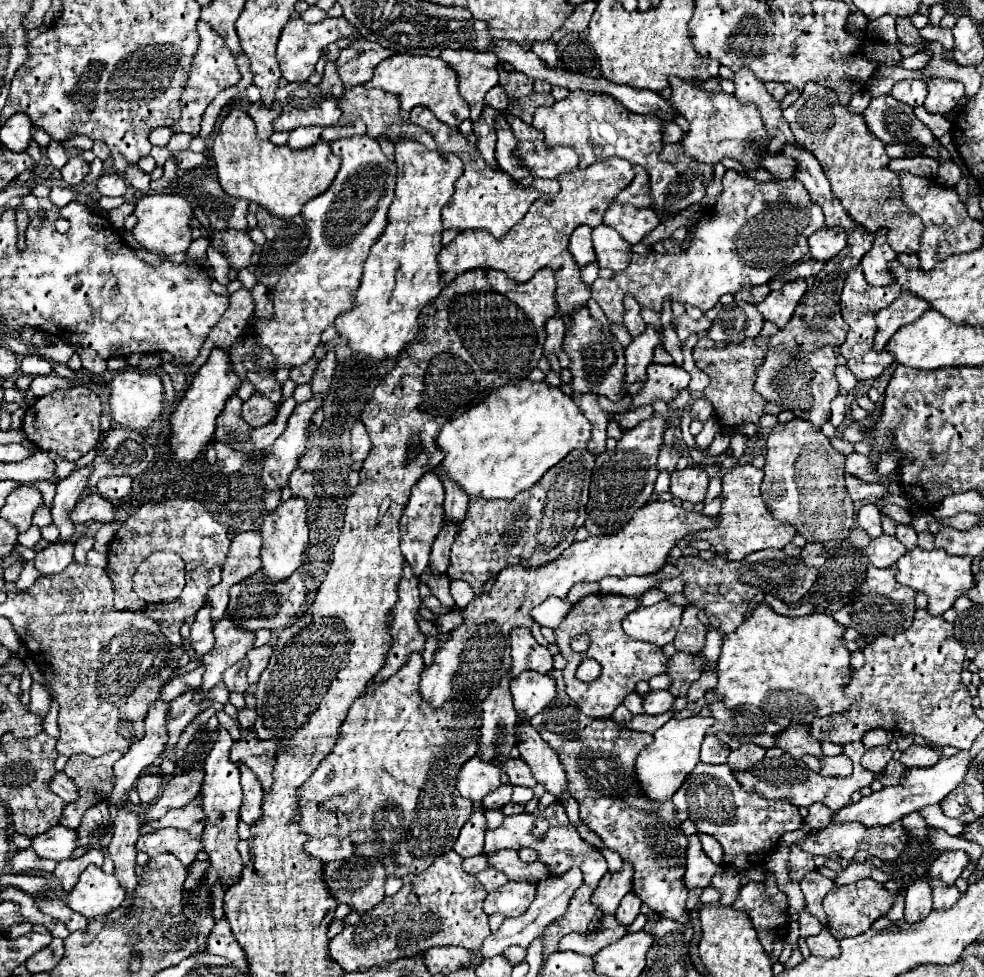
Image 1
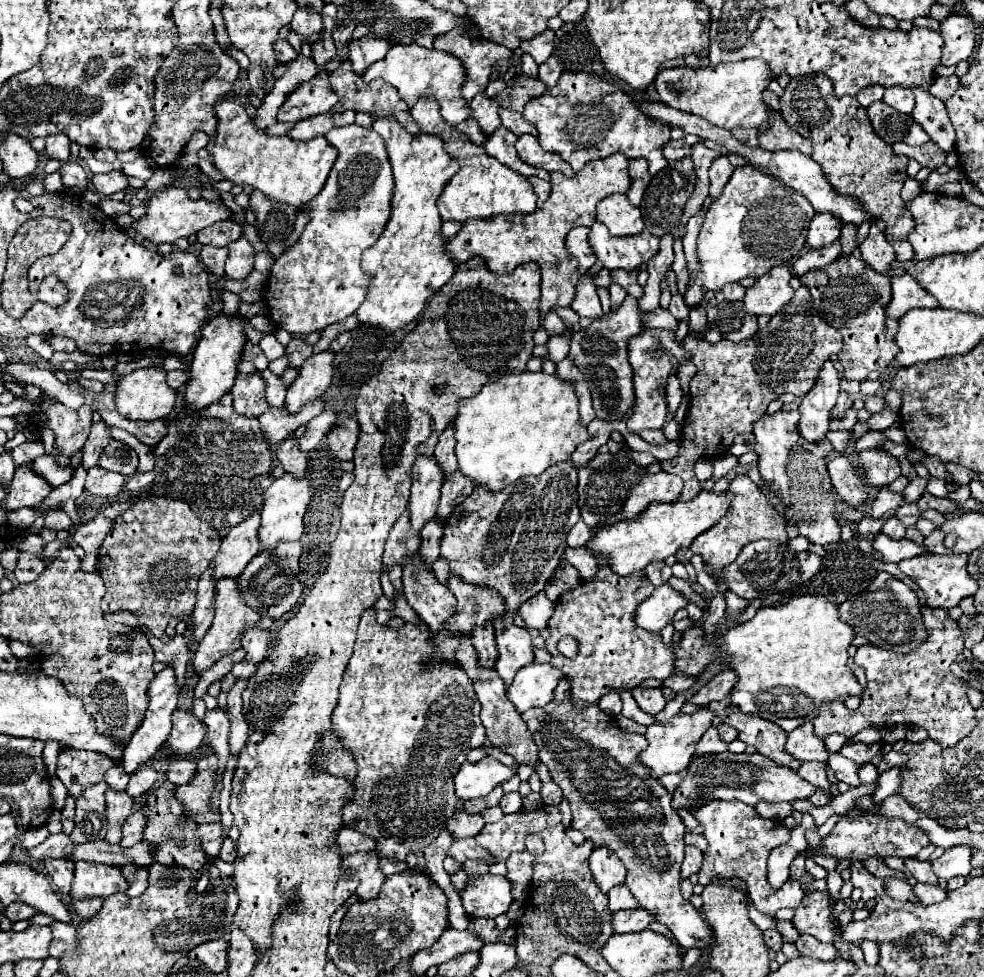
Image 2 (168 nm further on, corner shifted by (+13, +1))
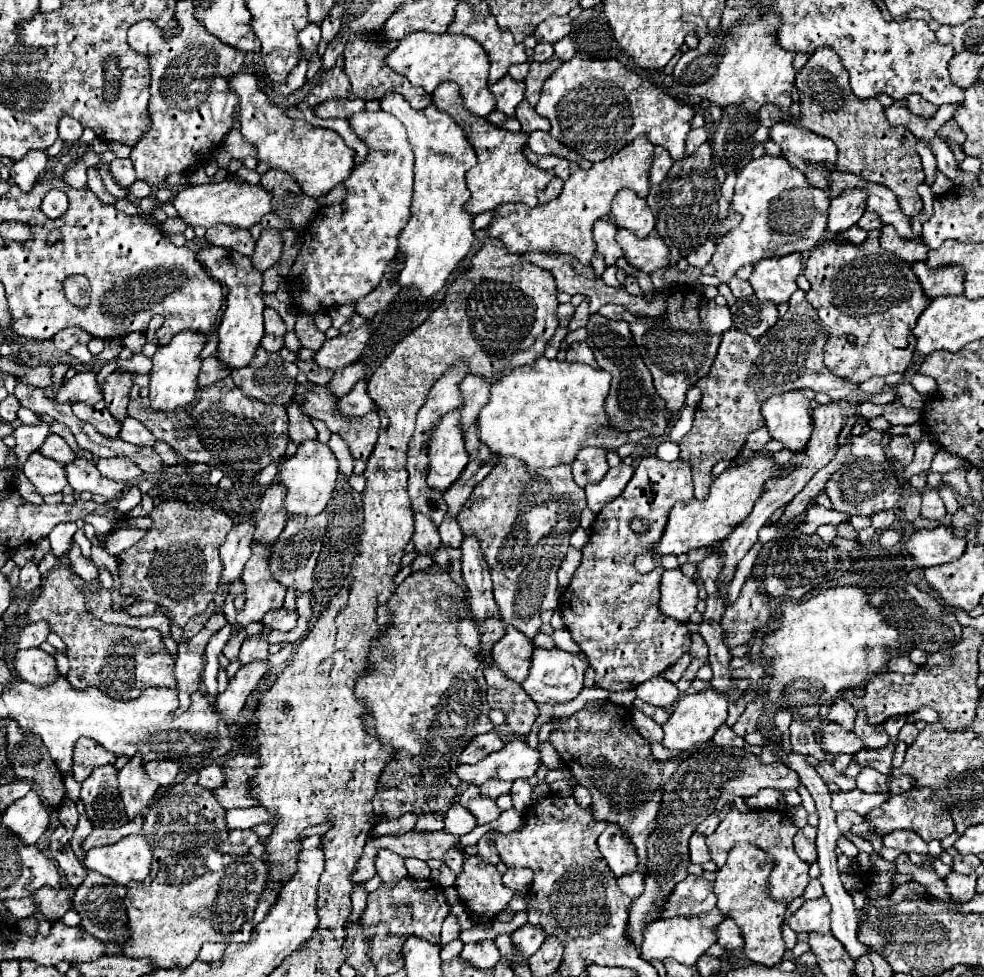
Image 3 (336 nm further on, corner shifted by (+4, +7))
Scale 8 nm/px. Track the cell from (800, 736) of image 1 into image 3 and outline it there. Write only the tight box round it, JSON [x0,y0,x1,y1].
[822,723,864,755]

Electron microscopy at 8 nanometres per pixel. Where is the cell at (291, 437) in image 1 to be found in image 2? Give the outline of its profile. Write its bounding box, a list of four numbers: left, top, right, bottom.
[285,351,333,415]

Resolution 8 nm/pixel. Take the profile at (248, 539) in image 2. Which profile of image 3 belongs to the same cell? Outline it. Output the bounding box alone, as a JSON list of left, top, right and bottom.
[256,483,288,543]

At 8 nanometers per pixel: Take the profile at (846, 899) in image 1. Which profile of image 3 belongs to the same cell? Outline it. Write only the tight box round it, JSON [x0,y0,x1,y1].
[788,897,830,933]

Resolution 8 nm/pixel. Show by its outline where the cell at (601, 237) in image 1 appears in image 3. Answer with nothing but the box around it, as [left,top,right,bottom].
[616,229,670,273]

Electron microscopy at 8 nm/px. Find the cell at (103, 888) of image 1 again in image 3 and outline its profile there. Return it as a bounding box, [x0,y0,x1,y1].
[84,833,152,885]

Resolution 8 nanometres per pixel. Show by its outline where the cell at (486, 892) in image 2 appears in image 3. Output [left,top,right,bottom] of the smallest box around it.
[456,853,514,923]

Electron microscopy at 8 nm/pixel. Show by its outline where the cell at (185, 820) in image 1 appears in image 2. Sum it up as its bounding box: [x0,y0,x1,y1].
[175,755,219,823]

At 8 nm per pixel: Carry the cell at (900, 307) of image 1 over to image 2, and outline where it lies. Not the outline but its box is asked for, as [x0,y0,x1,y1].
[887,275,937,319]

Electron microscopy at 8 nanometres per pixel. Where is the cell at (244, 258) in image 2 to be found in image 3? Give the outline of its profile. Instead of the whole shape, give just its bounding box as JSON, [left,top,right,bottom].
[252,229,282,271]

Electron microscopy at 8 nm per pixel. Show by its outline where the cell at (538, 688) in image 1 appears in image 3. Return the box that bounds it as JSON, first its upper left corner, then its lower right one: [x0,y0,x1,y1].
[522,647,588,703]

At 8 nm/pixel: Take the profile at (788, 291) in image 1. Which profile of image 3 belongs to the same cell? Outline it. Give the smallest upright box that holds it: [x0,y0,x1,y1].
[750,253,800,303]

